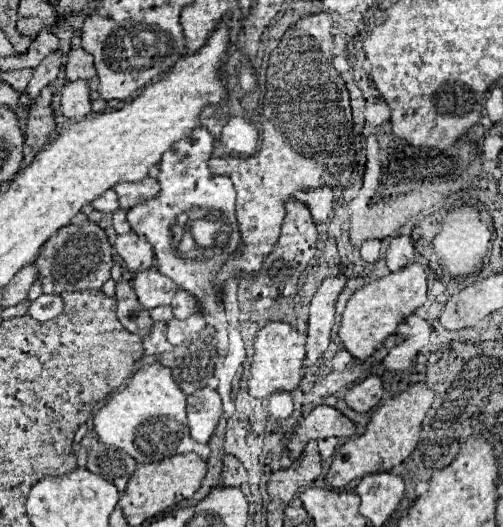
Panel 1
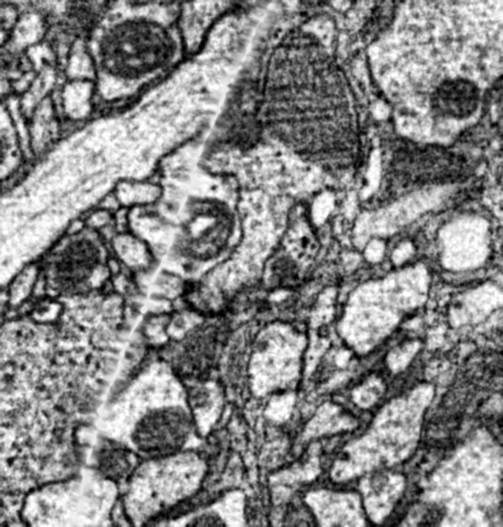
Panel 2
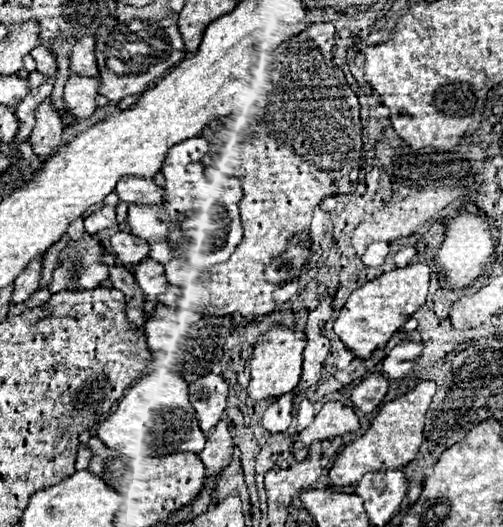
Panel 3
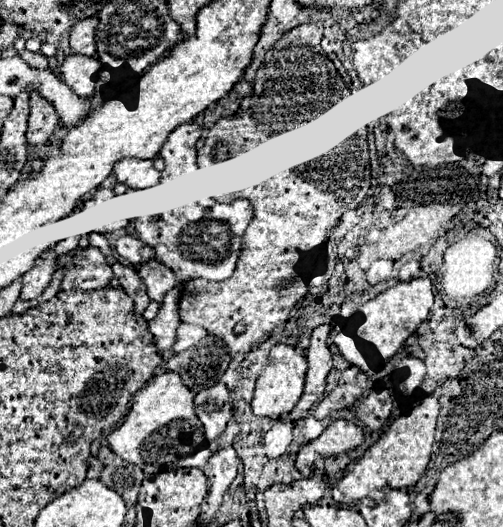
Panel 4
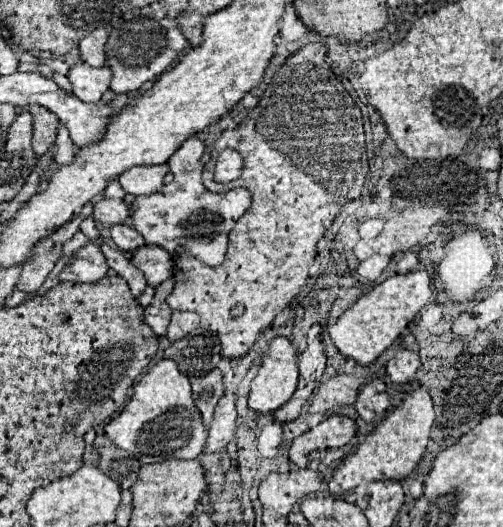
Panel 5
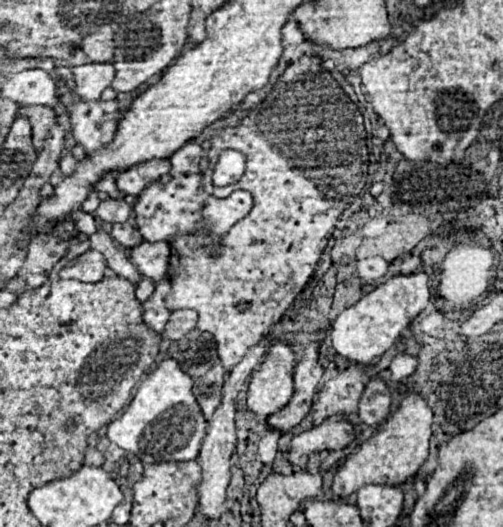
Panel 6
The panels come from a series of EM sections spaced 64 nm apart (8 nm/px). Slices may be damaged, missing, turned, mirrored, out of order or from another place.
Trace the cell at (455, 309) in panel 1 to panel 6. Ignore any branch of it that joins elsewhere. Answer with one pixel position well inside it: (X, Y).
(483, 320)

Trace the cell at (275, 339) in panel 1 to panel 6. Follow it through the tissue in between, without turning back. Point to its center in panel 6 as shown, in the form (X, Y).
(271, 388)

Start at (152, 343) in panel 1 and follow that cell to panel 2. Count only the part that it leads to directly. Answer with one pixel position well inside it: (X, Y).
(156, 334)

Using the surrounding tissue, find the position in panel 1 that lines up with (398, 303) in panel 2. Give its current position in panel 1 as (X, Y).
(397, 307)

